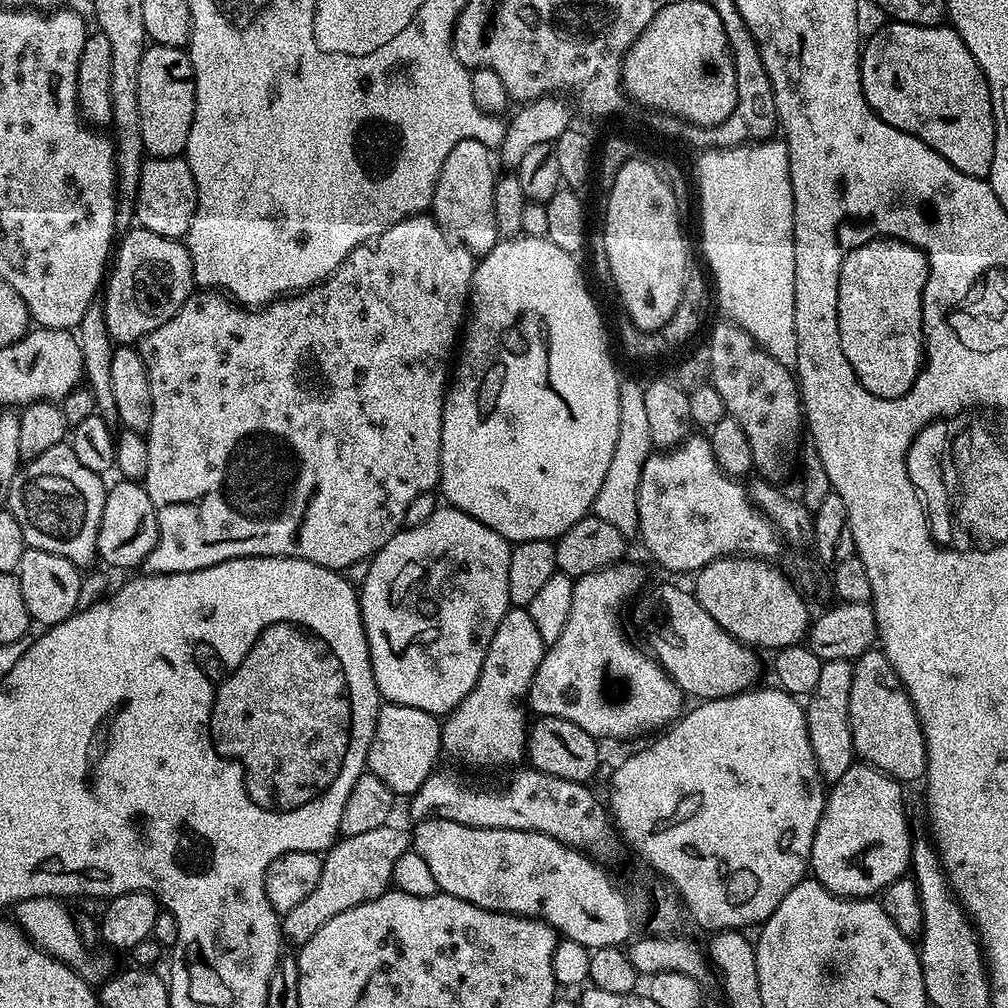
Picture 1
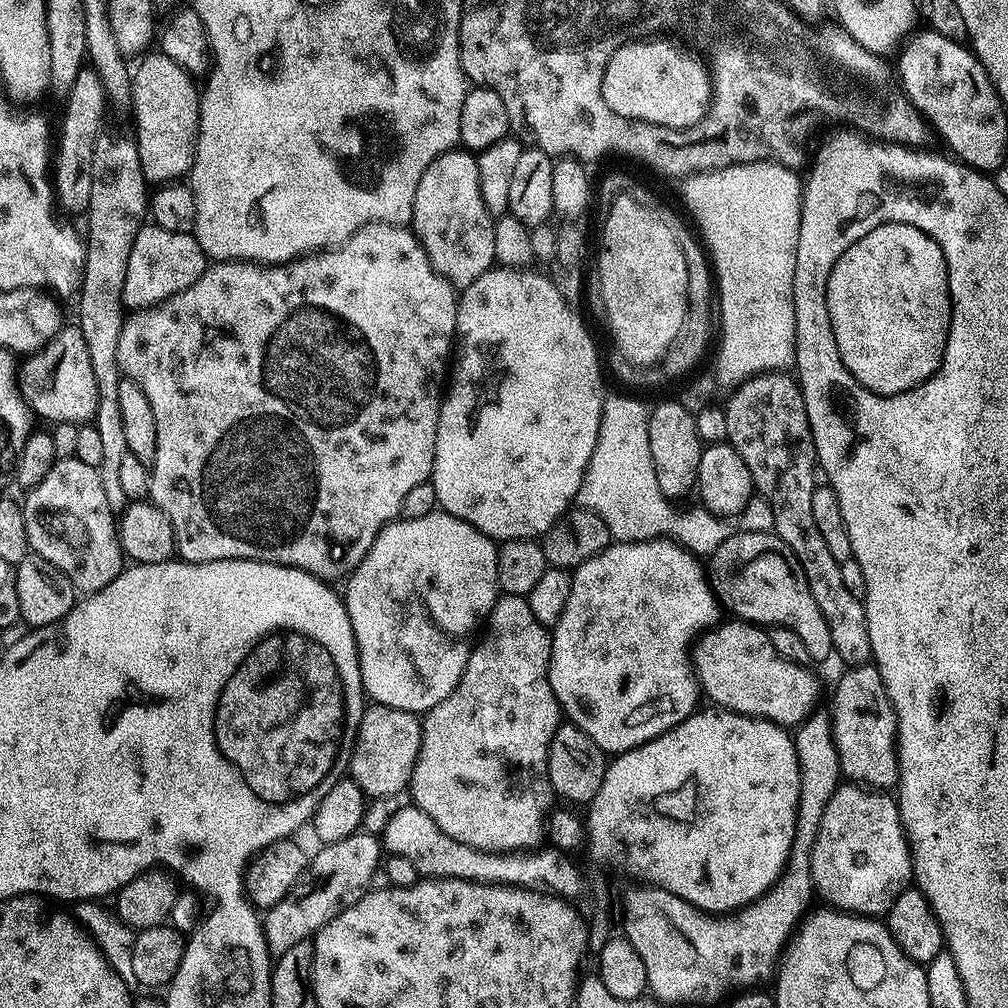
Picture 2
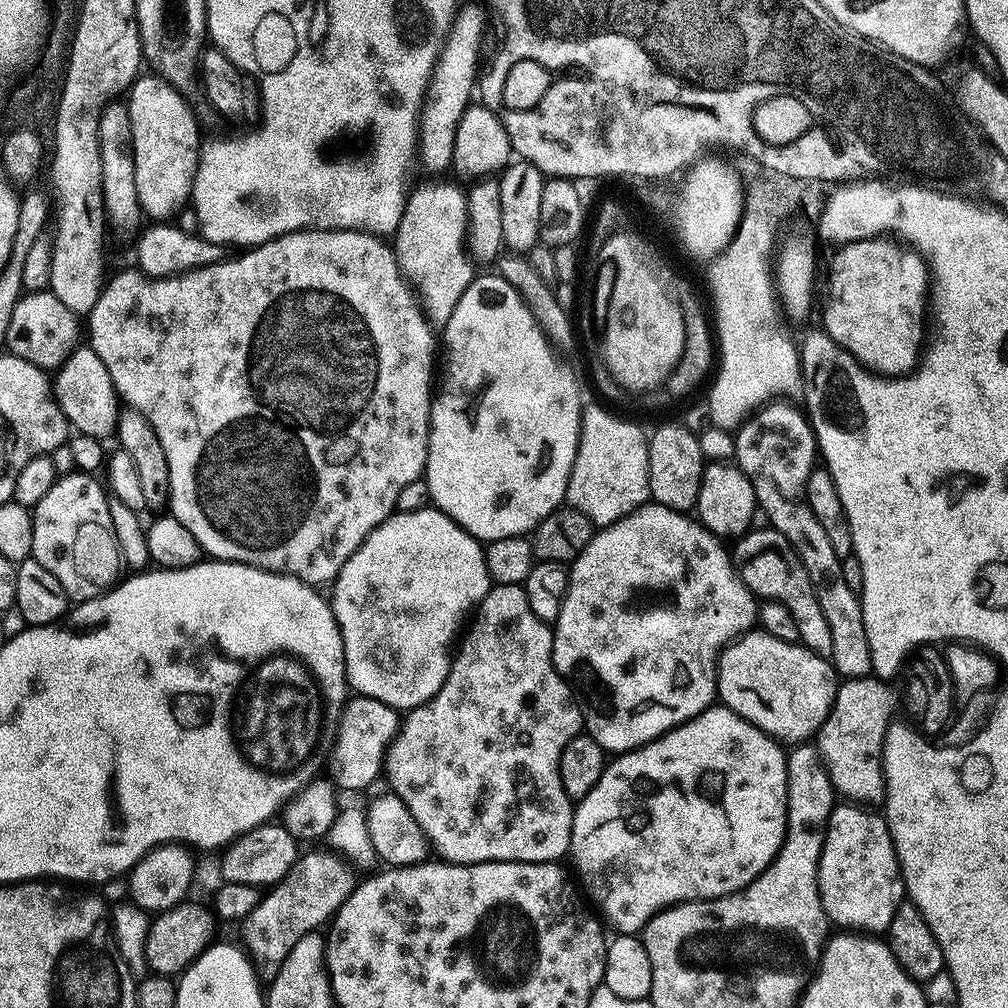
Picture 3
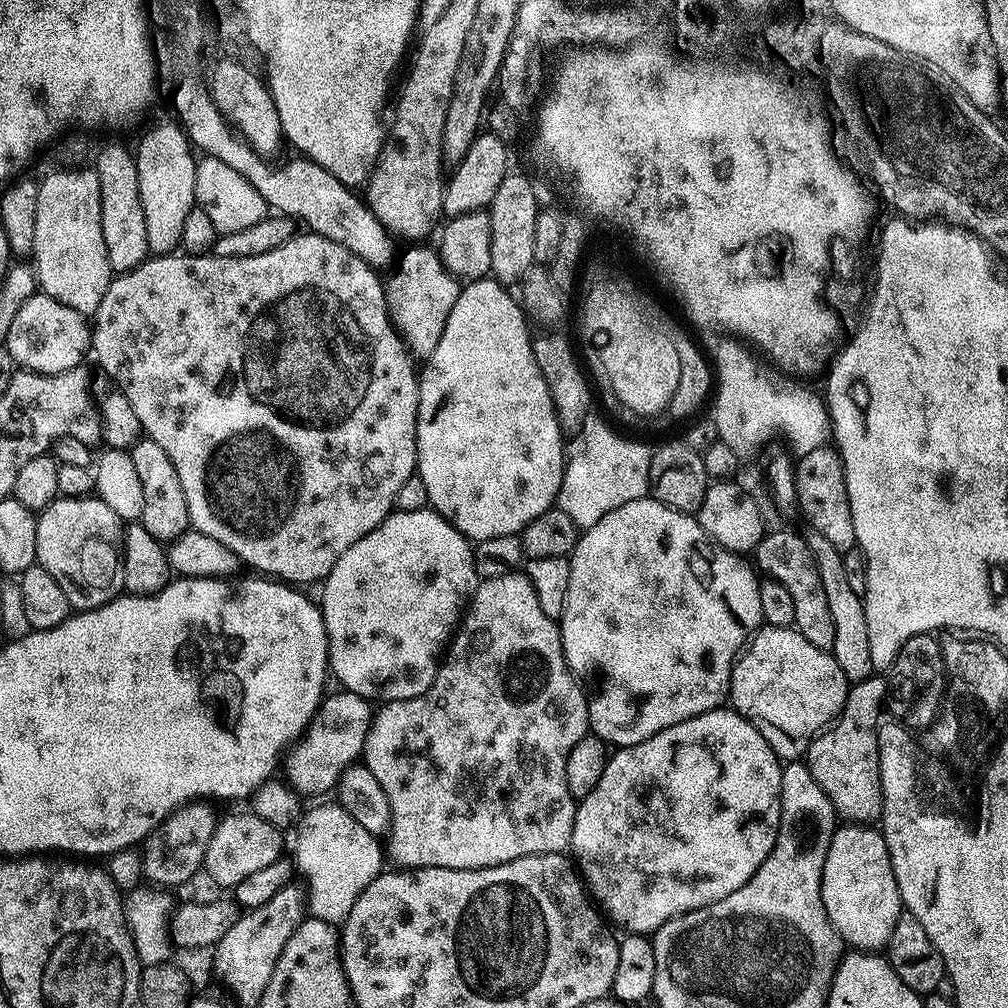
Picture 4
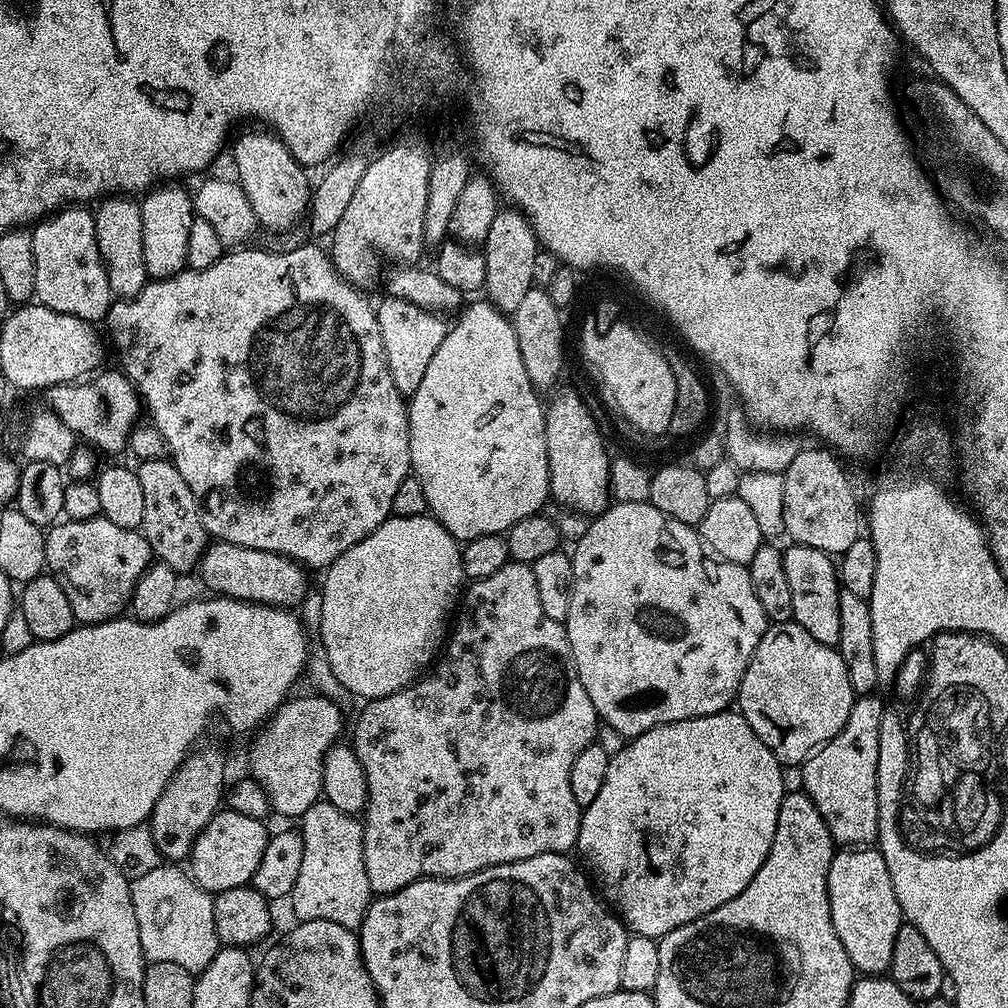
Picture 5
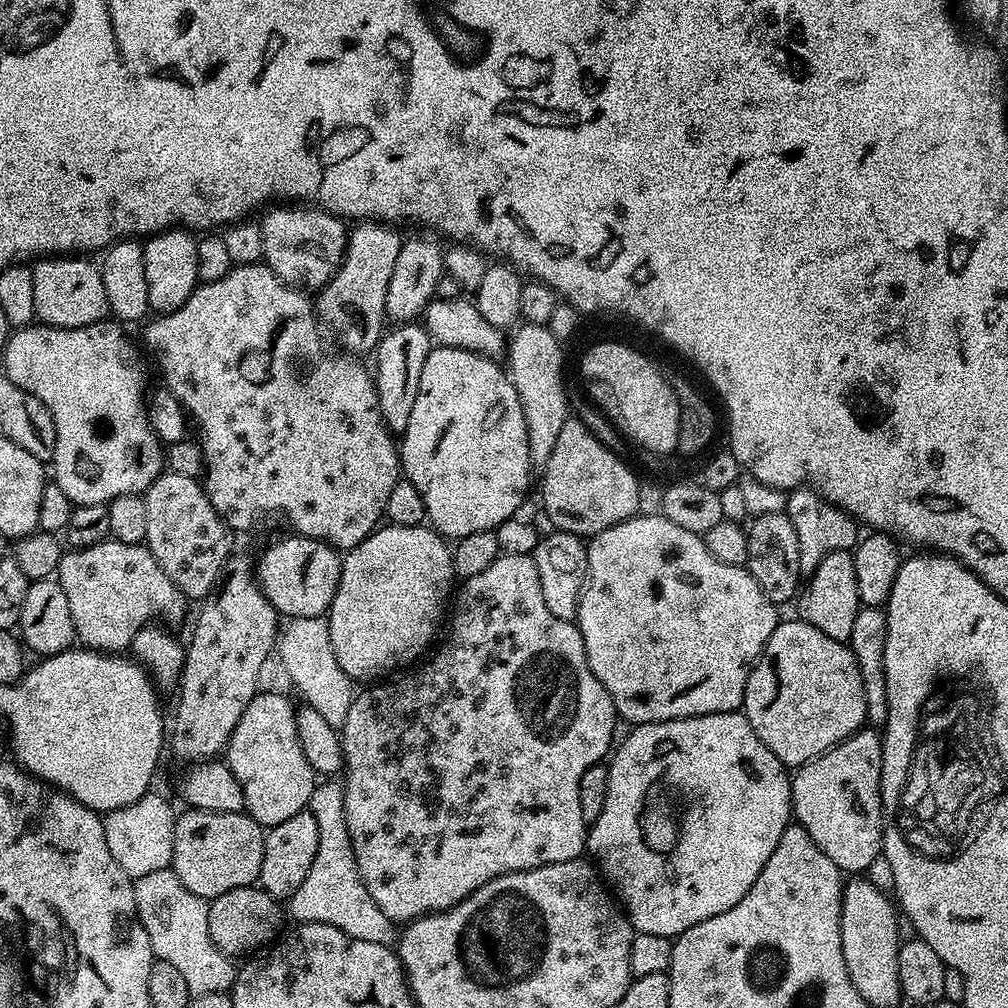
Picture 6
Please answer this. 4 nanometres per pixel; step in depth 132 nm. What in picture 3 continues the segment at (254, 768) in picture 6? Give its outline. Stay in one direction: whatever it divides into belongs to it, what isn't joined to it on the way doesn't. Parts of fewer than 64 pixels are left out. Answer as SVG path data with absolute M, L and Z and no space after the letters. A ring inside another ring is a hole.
M353 695L344 706L340 729L336 731L336 745L330 753L331 779L337 789L360 792L376 779L381 779L386 768L386 757L400 731L402 716L399 711L369 696Z

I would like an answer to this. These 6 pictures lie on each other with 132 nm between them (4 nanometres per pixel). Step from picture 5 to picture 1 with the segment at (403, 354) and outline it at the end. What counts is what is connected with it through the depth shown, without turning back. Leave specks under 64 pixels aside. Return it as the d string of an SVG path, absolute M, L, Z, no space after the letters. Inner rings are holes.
M480 140L458 142L458 146L454 146L454 150L450 150L450 154L446 154L446 158L442 162L442 170L438 174L430 209L436 223L448 233L449 237L463 244L465 248L469 248L473 257L476 258L485 256L498 239L494 216L494 188L498 172L492 169L492 160L494 164L493 149L482 146Z

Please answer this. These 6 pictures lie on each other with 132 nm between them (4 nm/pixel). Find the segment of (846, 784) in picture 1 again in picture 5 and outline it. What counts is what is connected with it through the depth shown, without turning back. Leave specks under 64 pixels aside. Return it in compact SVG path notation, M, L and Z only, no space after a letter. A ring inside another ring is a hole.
M879 847L837 851L830 862L828 897L834 930L853 969L860 974L887 973L892 966L894 934L898 934L902 917L898 898L894 898L894 882L890 882L890 870L886 870L886 858Z

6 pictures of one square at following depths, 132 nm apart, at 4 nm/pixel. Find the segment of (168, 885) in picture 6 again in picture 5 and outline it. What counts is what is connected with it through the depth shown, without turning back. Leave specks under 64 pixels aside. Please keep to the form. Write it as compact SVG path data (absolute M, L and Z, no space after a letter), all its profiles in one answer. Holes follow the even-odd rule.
M161 866L150 870L150 874L142 874L142 878L131 881L134 918L138 922L138 938L142 942L145 961L175 962L186 971L199 974L206 970L206 966L210 966L210 962L214 962L222 943L215 932L213 897L198 887L185 869L183 872L180 868L183 867Z

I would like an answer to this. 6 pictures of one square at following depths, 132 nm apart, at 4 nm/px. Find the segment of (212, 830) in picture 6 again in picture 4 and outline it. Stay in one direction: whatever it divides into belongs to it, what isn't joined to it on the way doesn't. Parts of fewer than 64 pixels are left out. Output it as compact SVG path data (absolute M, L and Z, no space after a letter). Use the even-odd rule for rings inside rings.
M228 816L217 823L214 834L206 846L203 871L216 884L221 884L227 890L235 888L243 879L249 878L259 871L264 871L270 865L281 859L280 851L284 848L281 829L261 816Z

